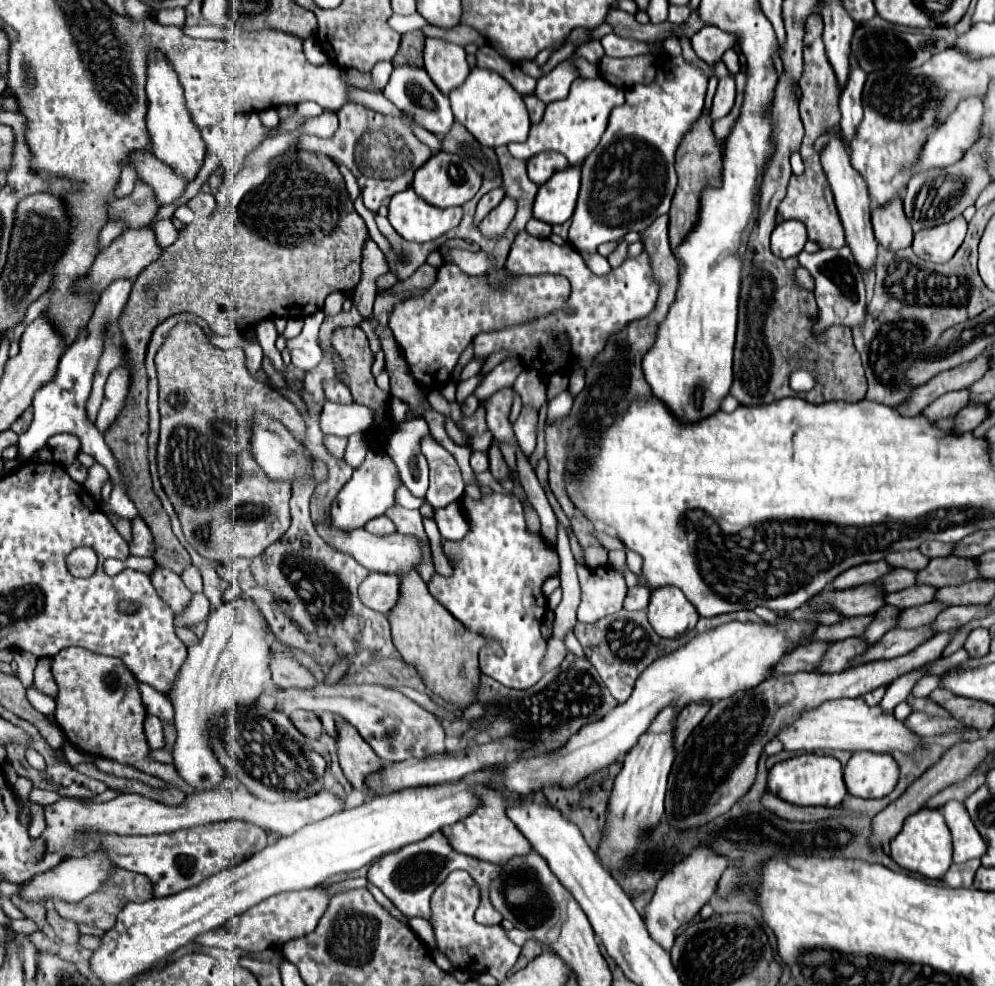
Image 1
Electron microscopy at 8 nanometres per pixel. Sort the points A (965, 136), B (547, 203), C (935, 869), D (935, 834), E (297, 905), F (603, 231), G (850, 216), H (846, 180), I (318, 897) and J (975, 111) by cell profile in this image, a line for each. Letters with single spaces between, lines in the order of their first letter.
A J
B
C D
E I
F
G H

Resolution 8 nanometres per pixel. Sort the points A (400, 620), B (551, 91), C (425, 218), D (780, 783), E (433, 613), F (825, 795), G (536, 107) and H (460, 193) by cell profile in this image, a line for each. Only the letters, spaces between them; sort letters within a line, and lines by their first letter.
A E
B
C
D F
G
H

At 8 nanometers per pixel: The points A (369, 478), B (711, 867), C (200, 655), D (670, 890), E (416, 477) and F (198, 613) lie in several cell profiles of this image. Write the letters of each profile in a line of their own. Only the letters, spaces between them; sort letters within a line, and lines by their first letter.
A
B D
C
E
F

